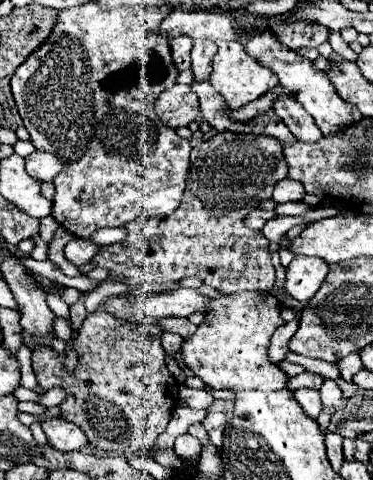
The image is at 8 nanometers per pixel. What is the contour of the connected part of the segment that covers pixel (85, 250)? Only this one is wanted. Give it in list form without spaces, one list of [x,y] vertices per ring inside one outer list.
[[[71,238],[71,242],[67,242],[65,246],[65,256],[75,264],[81,266],[85,262],[89,262],[95,254],[99,254],[101,246],[91,242],[91,240],[79,240],[79,238]]]

